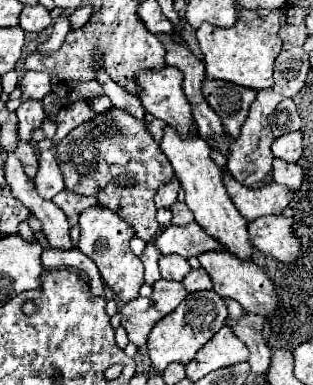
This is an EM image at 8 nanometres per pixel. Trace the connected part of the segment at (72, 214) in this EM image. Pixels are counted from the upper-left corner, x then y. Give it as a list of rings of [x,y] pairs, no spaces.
[[[67,190],[59,192],[59,194],[53,198],[53,202],[65,212],[67,222],[69,222],[71,226],[77,224],[79,214],[81,214],[85,208],[99,204],[99,200],[95,200],[95,196],[79,196],[77,192],[67,192]]]

